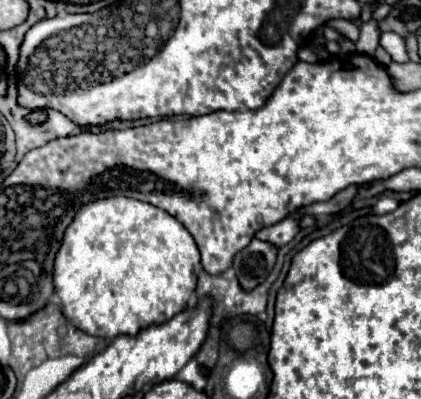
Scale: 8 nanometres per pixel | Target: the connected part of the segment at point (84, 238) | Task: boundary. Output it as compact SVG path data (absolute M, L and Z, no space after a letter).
M110 196L110 198L102 198L102 200L94 200L84 204L72 218L70 226L64 230L64 238L60 244L60 250L56 252L54 258L54 292L60 296L62 300L62 314L80 330L98 336L98 338L116 338L120 334L128 334L134 336L136 332L140 332L140 328L152 326L152 324L162 324L166 320L170 320L172 316L176 316L178 312L182 312L188 304L188 298L192 296L192 292L196 290L196 280L198 280L198 272L202 270L200 266L200 252L196 248L194 238L190 236L190 232L168 212L164 212L162 208L156 208L148 202L140 202L134 198L126 198L126 196Z

